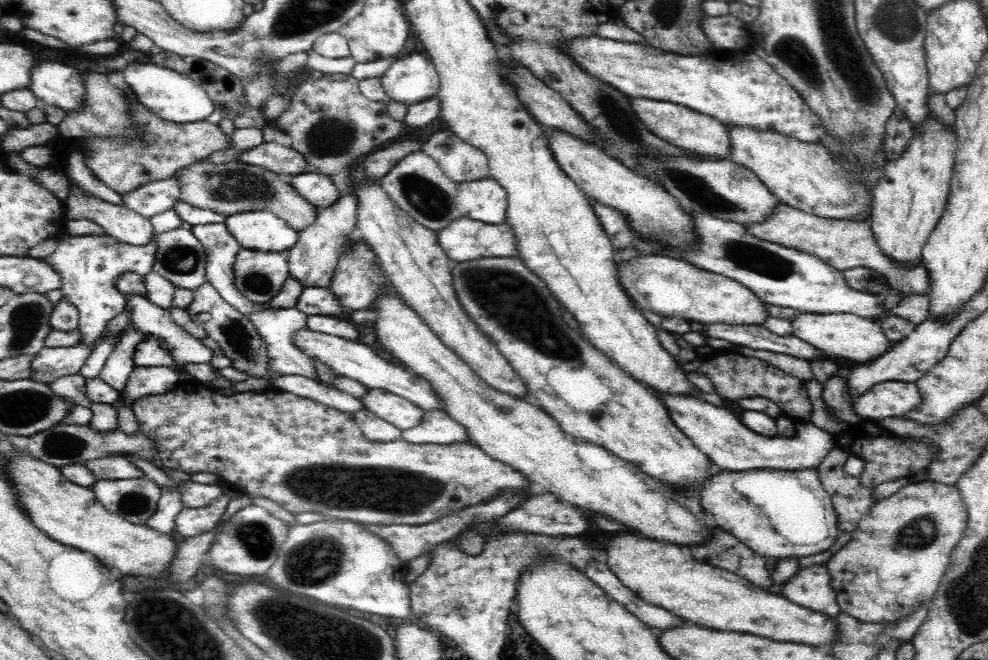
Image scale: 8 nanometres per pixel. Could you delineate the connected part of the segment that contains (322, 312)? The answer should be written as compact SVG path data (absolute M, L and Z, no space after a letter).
M322 286L304 287L296 307L310 316L340 317L340 314L346 312L346 308L341 306L333 290Z

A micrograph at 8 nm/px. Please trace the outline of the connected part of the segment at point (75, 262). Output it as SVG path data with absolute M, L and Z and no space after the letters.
M73 236L58 241L57 249L40 259L54 269L60 276L60 287L64 296L78 309L77 330L80 340L76 345L90 345L108 325L118 312L124 310L127 298L116 291L114 278L122 272L135 272L146 276L153 270L157 242L151 240L148 244L134 246L118 243L114 237Z

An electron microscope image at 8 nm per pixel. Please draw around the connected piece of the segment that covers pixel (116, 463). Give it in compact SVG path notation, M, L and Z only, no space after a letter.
M122 455L90 458L84 464L97 480L127 480L144 477L142 470Z

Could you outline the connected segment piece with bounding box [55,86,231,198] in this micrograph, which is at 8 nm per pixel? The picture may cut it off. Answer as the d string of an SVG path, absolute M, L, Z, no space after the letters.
M129 86L128 90L120 91L122 91L124 103L126 103L128 113L130 113L130 127L134 129L134 134L128 136L128 138L108 138L104 134L98 134L98 136L90 136L88 138L63 139L62 143L55 147L59 151L57 153L58 165L56 167L59 167L60 162L64 164L72 153L80 153L82 161L86 163L84 167L90 171L90 174L94 175L104 186L112 189L112 191L123 198L126 193L136 190L140 186L172 178L181 168L194 165L200 161L206 161L211 154L217 153L223 148L228 148L231 143L231 135L226 134L217 124L208 121L178 124L162 120L158 118L157 114L152 114L143 104L139 103L137 95L133 93Z

